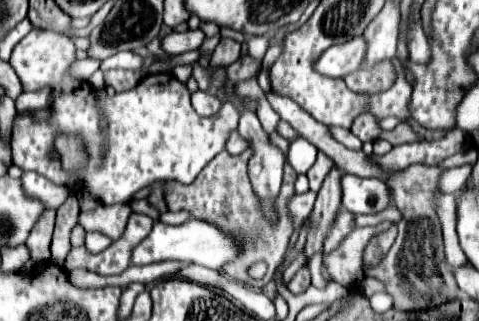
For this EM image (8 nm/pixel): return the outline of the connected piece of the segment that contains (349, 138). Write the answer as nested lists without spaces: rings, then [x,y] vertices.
[[[331,128],[331,134],[333,134],[333,138],[335,138],[337,142],[341,142],[343,146],[347,146],[347,148],[351,148],[351,150],[361,150],[361,148],[363,148],[363,142],[361,142],[355,134],[351,134],[349,130]]]

